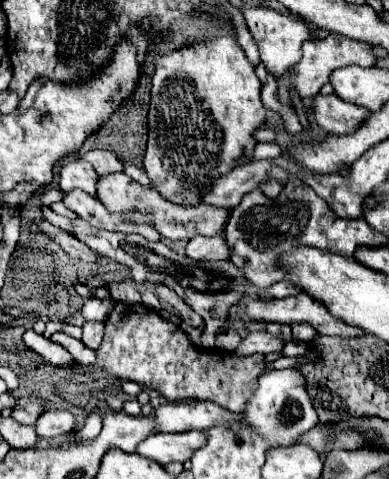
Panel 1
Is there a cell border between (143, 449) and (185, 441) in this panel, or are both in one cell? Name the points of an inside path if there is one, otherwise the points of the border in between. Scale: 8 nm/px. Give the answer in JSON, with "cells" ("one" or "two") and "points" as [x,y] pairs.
{"cells":"one","points":[[179,445]]}

